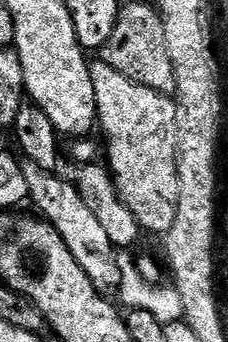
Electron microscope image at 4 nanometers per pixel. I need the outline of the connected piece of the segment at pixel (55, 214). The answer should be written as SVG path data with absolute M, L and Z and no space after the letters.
M24 163L24 172L26 173L26 185L28 186L28 198L34 204L40 206L39 214L66 241L66 249L78 265L82 266L82 271L90 277L91 283L103 295L110 295L117 292L120 288L121 277L124 272L116 255L118 249L110 241L110 236L102 230L102 224L94 218L94 212L82 201L80 194L71 186L68 187L59 179L59 174L38 169L38 165L33 163Z

